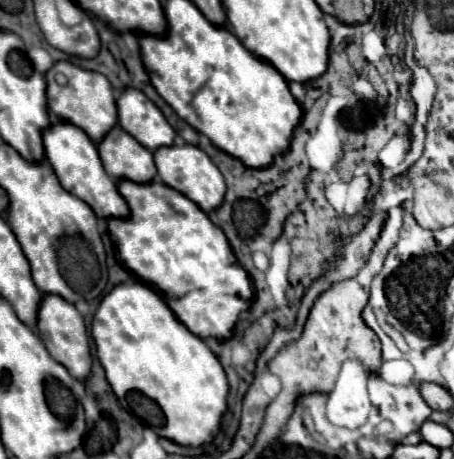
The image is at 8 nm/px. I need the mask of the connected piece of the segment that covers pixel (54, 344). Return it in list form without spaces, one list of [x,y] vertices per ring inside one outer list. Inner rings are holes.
[[[45,295],[37,311],[37,335],[45,343],[51,357],[57,359],[61,365],[65,365],[73,377],[85,379],[89,375],[91,369],[89,341],[87,341],[83,317],[73,307],[73,303],[65,303],[65,299],[57,299],[57,295]]]

